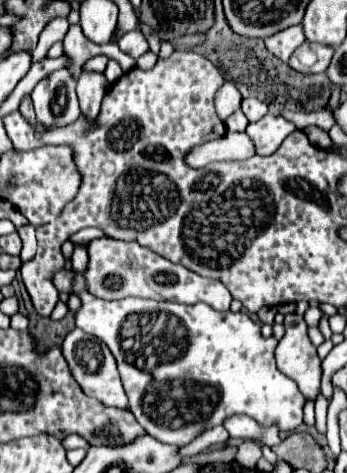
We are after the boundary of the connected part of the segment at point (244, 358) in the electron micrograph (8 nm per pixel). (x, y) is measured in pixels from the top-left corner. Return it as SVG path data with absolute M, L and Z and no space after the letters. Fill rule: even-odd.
M77 276L75 292L83 306L75 314L75 324L103 340L113 352L121 382L129 398L129 410L137 422L165 444L187 446L203 430L223 424L225 418L233 414L247 414L261 426L273 426L279 422L283 432L293 432L303 422L303 404L297 384L289 380L275 366L275 346L277 340L261 336L261 324L249 318L245 312L217 312L207 304L177 304L177 302L157 302L143 298L123 298L123 300L101 300L85 290L83 278Z

